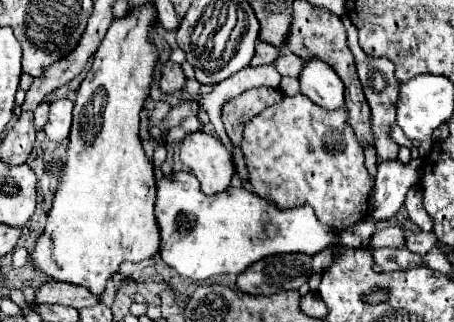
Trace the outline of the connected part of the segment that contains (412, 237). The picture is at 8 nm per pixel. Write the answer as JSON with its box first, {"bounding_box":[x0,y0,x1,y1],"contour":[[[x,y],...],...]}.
{"bounding_box":[400,226,436,256],"contour":[[[400,226],[400,228],[402,228],[404,238],[406,238],[406,248],[412,250],[414,254],[418,254],[418,256],[428,254],[430,248],[436,244],[436,238],[434,238],[432,232],[422,232],[422,230],[420,232],[412,232],[412,230],[404,228],[404,226]]]}

